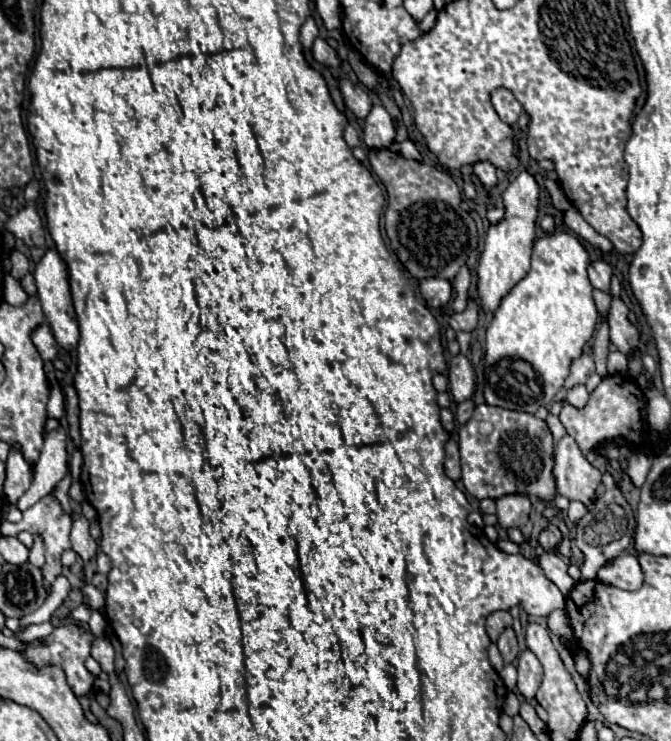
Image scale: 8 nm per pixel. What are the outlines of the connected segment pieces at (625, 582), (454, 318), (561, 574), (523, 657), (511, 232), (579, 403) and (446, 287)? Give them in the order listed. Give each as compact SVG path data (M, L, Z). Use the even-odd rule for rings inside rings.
M619 555L611 565L599 569L599 581L625 591L637 591L643 583L643 571L635 555Z
M469 301L467 309L463 313L451 315L449 325L455 331L469 331L471 333L477 327L477 319L479 319L479 303L477 301Z
M545 551L545 553L539 557L539 565L541 565L545 577L547 577L549 581L553 581L563 595L569 595L569 593L571 593L571 587L575 587L575 583L579 583L577 579L573 579L573 577L567 573L567 565L565 565L563 559L561 559L559 555L555 555L555 553L547 553L547 551Z
M525 649L517 659L517 671L519 671L519 679L517 679L519 693L531 701L543 679L543 667L539 659L529 649Z
M521 171L517 179L511 181L511 185L503 193L503 207L505 207L503 219L497 225L491 225L485 235L485 245L477 269L477 277L479 277L477 289L483 307L489 311L495 311L501 299L511 291L511 287L519 279L523 279L529 271L531 247L535 241L535 219L539 211L539 193L541 187L537 179L531 173Z
M575 385L567 391L567 401L575 407L583 407L587 403L587 399L589 399L589 393L587 393L585 385Z
M425 279L421 281L421 287L419 287L425 303L431 307L431 309L439 309L443 305L449 303L451 295L453 295L453 287L449 281L445 279Z

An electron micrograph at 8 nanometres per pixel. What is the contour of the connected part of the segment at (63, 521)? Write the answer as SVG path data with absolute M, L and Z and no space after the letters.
M53 493L41 497L33 507L29 507L27 511L23 511L23 519L19 523L1 523L1 533L3 535L17 535L21 531L29 531L29 533L37 533L41 537L45 549L45 565L41 568L44 579L44 586L47 591L51 591L51 585L55 581L57 575L61 575L61 553L65 549L71 549L71 541L69 541L69 533L71 533L71 525L73 519L69 513L63 511L63 507L59 505L59 501L55 499Z

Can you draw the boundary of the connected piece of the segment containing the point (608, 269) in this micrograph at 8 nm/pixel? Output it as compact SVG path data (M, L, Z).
M597 259L597 261L591 261L589 267L587 267L587 273L589 273L589 281L595 289L601 289L601 291L609 291L609 281L613 276L613 268L609 263Z

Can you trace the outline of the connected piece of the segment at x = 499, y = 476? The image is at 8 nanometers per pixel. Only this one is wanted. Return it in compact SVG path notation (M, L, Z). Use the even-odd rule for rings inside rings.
M487 403L475 407L475 415L459 429L459 451L461 451L461 471L463 485L469 495L477 499L499 499L503 495L527 495L541 501L551 501L555 497L555 441L545 421L523 411L509 411L499 407L489 407Z

